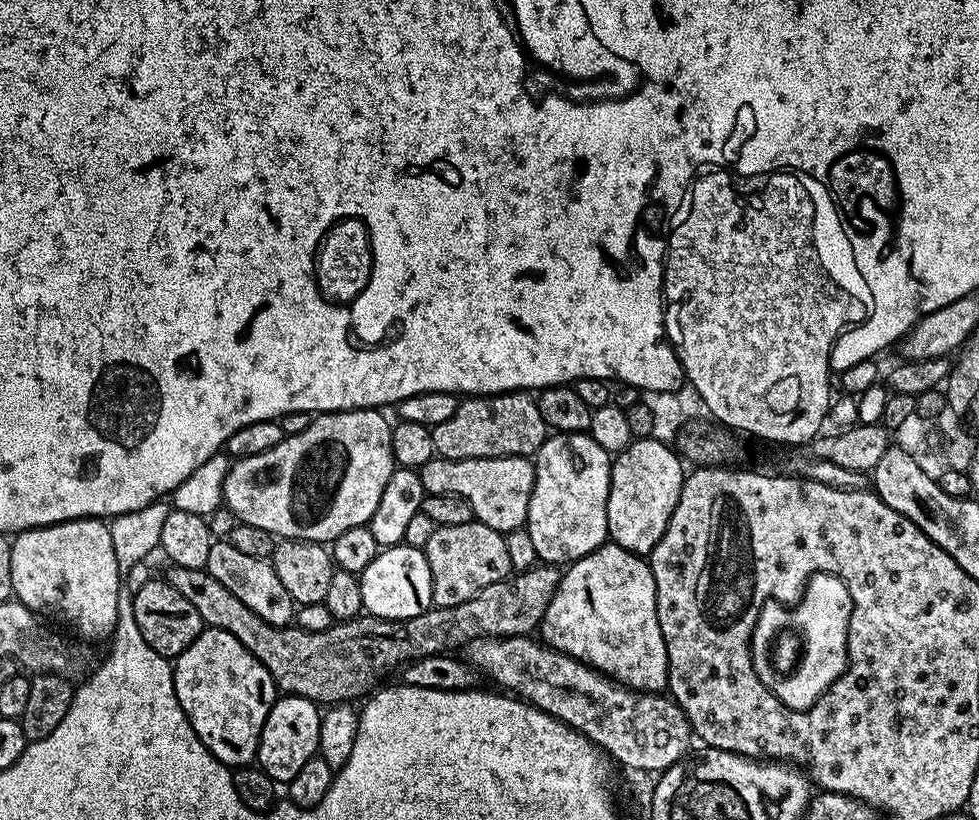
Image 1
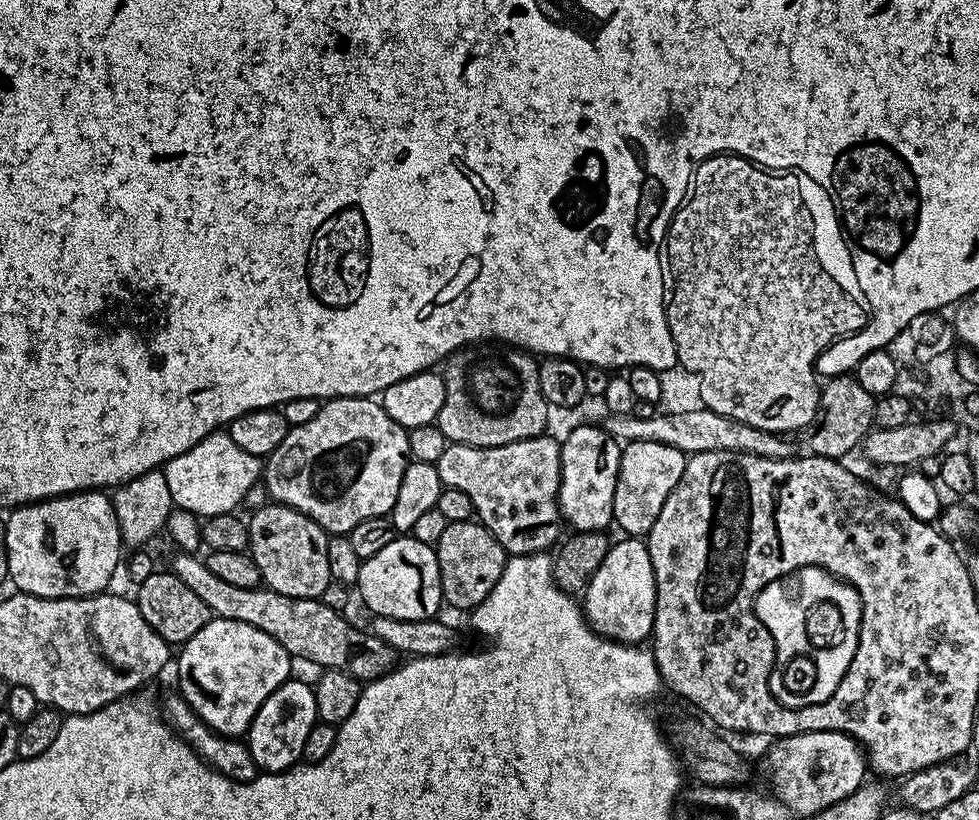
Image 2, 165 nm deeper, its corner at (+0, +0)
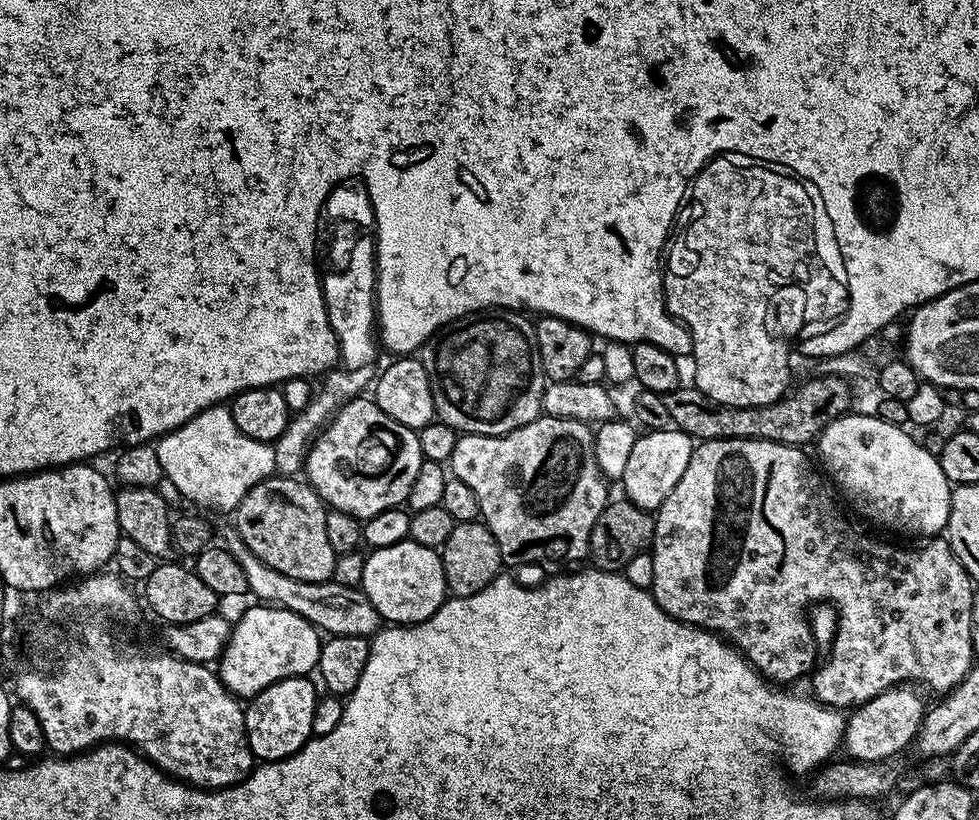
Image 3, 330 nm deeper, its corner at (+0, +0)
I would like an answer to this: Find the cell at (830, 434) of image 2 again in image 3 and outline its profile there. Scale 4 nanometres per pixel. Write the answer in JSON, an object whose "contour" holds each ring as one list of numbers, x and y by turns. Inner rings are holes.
{"contour":[[819,374,813,380,808,380,800,389,789,391,780,400,775,400,766,406,726,406,722,402,714,402,706,394,702,394,699,388,683,388,679,386,672,392,663,395,666,402,666,410,670,410,672,424,692,437,693,441,705,440,765,440,766,442,778,442,779,444,791,444,793,446,808,446,819,437,830,422,845,415,852,404,852,388,847,379,842,376,830,376]]}

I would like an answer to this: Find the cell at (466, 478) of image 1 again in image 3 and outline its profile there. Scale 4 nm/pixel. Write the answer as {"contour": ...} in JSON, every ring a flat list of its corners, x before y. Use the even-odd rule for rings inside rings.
{"contour":[[541,414,534,422,530,422,513,432,507,432,505,436,469,436,464,434,457,439,454,454,450,461,451,475,456,476,462,482,466,482,466,486,470,486,470,490,474,490,474,494,478,494,478,506,480,507,482,522,488,527,490,534,494,534,505,565,560,564,563,560,580,560,583,556,585,559,589,555,588,543,590,542,590,534,594,530,594,522,598,522,602,510,610,502,610,495,608,496,610,484,600,473,600,467,594,454,593,435,593,429,587,424,570,418,554,418]]}

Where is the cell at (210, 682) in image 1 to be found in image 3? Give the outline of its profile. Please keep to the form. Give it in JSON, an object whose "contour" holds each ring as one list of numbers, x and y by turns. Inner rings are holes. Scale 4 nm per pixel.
{"contour":[[256,606,248,608,240,621,232,624,232,633,218,661,218,675,237,698,257,696,266,686,291,676,308,676,317,671,321,633,306,618,285,608]]}

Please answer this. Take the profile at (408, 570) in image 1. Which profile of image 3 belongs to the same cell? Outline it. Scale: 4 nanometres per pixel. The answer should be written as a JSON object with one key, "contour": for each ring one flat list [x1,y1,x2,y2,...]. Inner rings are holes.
{"contour":[[409,539,369,551,364,562,362,590,385,621,396,626,420,624,433,616,446,599,440,553]]}

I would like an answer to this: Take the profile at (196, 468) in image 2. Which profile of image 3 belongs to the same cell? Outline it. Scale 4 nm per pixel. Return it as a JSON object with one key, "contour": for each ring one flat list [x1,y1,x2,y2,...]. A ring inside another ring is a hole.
{"contour":[[217,406,202,410,190,422,178,426,172,432,165,432,155,441,154,447,158,454,158,462,162,462,164,480,172,483,182,495,204,508,217,508,220,512,231,513,240,503,242,498,258,482,267,480,276,472,274,466,274,450,272,444,258,442,254,438,246,438,238,426,234,426,231,407]]}

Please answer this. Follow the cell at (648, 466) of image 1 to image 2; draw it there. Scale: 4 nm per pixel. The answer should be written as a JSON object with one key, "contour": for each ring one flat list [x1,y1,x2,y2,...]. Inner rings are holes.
{"contour":[[630,440,621,447,618,478,614,486,612,519,615,527,618,526,624,531,621,533,625,537,647,537,654,522,658,522,658,514,662,514,662,506,666,506,666,498,670,498,674,486,678,486,685,463,685,453,662,442]]}

